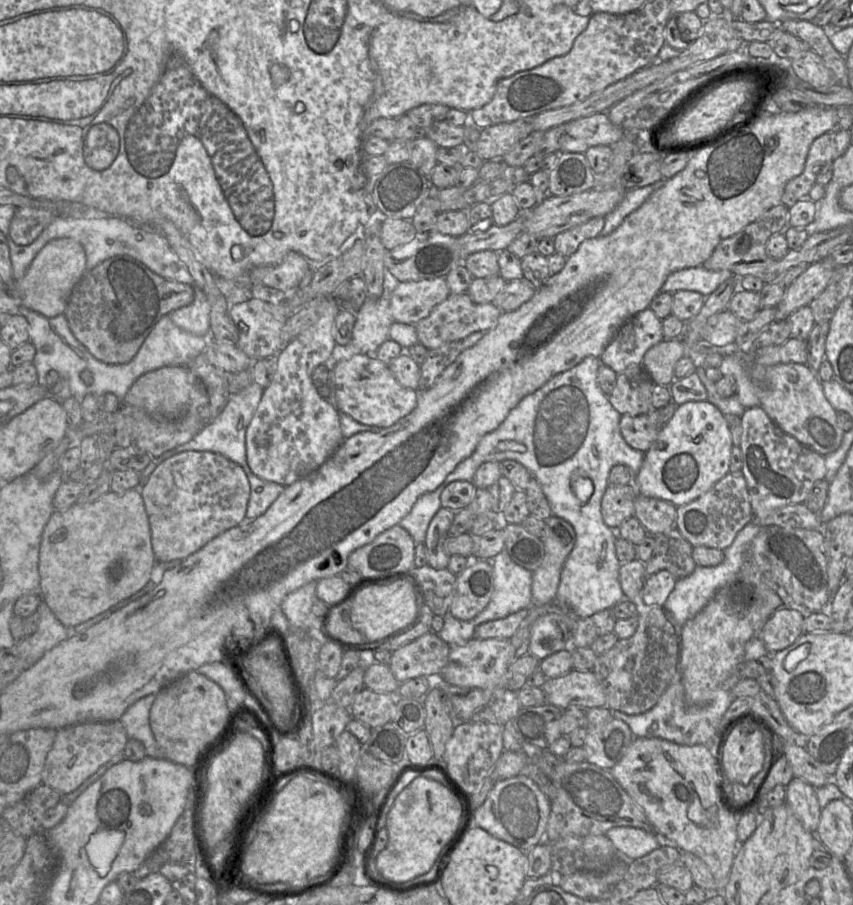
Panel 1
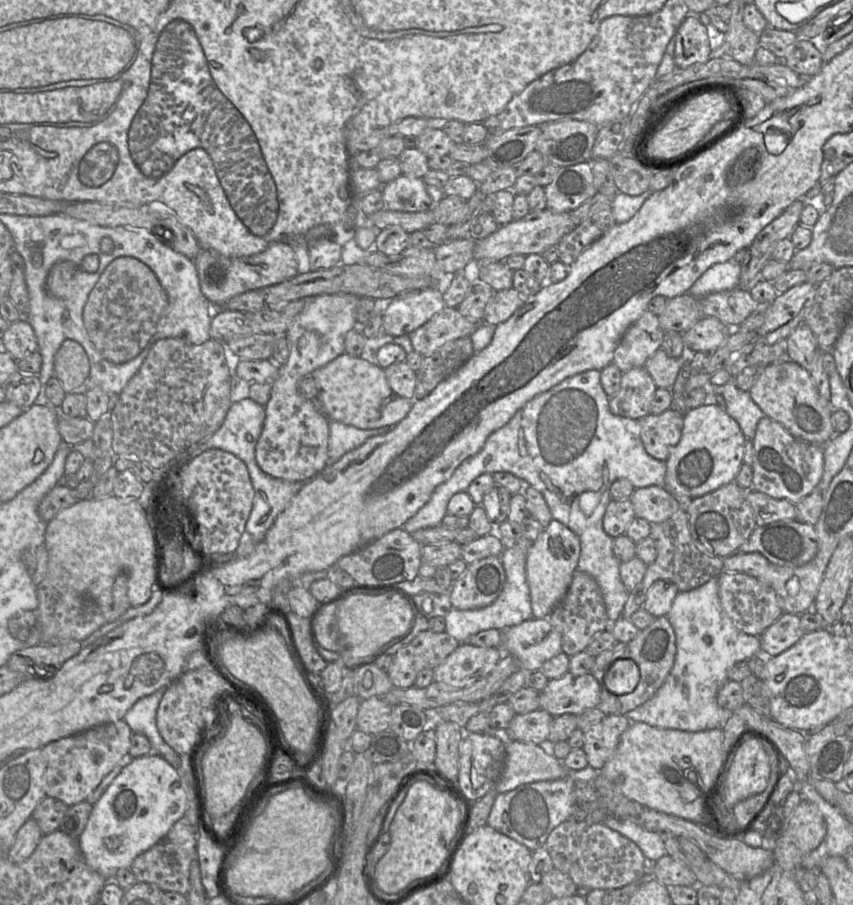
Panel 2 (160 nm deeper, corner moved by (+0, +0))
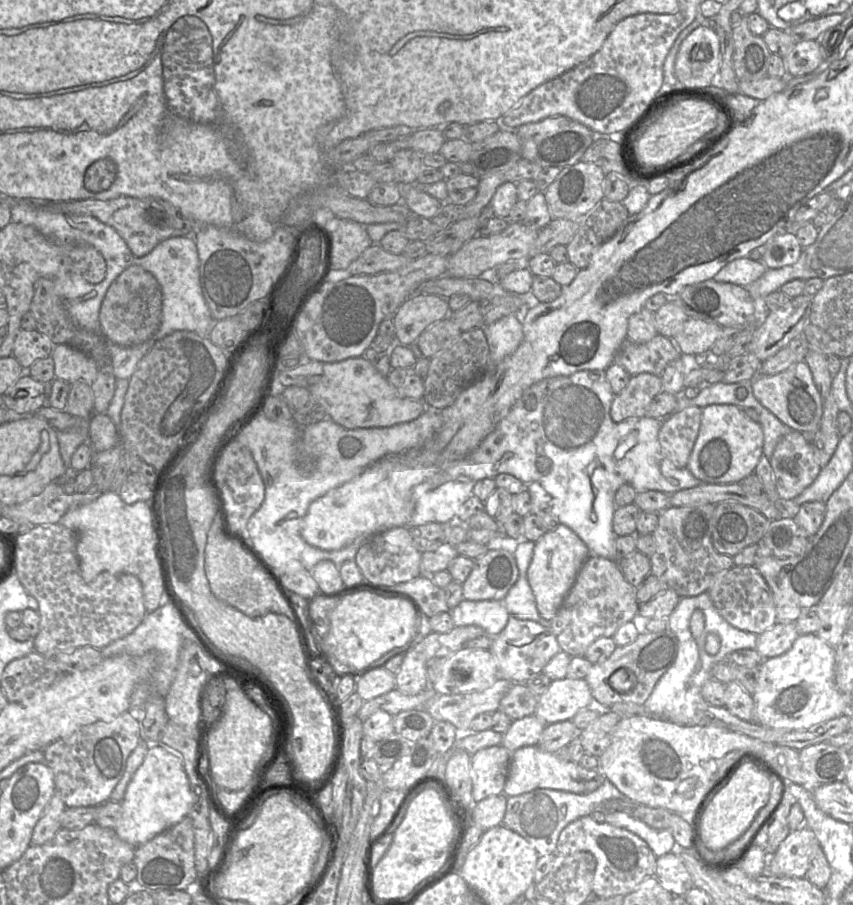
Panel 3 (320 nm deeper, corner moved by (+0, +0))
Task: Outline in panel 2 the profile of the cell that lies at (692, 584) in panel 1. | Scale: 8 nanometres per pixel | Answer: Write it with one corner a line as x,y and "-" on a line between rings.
718,577
711,578
695,589
679,591
666,617
676,636
676,656
673,667
653,697
629,711
626,716
631,723
644,722
652,727
663,729
699,732
721,728
731,712
719,706
717,693
728,680
728,671
736,662
748,660
761,650
760,637
740,631
727,616
719,599

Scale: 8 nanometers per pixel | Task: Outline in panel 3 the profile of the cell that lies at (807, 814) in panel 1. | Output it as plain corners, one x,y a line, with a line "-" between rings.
808,826
791,830
776,852
769,856
766,872
775,876
805,878
815,844
818,841

